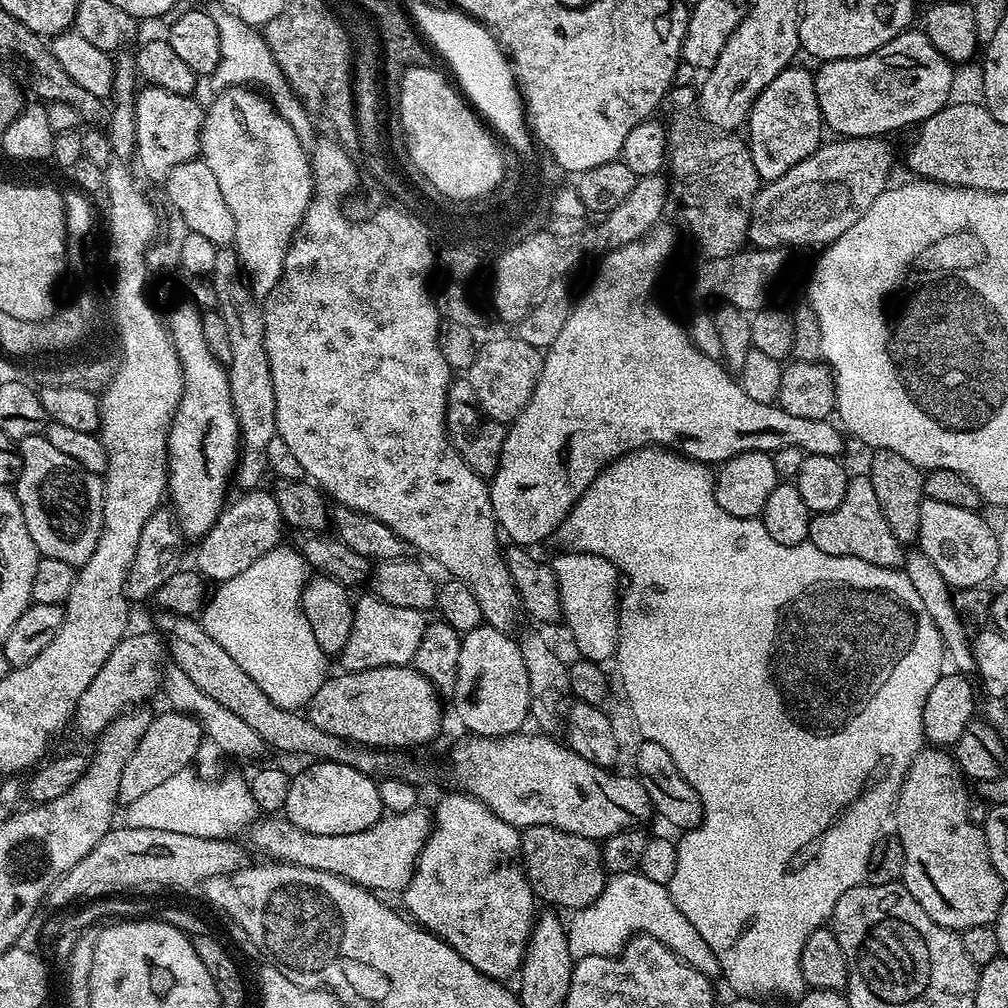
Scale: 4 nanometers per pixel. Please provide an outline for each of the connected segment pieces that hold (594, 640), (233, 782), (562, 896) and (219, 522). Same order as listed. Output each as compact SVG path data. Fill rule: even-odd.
M578 551L568 555L572 556L560 556L557 560L551 561L560 595L563 623L568 623L568 628L572 631L572 640L580 651L577 653L583 659L597 662L611 661L615 657L616 644L619 642L618 589L622 584L621 573L616 565L601 556Z
M192 770L166 778L162 786L142 794L127 805L127 827L146 830L174 830L178 834L194 834L198 838L219 840L235 835L239 828L247 829L257 819L258 809L248 789L248 780L240 776L224 776L221 780L203 780Z
M552 826L525 828L520 833L520 859L532 893L543 903L545 900L545 905L567 910L585 908L604 889L606 869L601 845L578 834L560 832Z
M245 491L236 501L233 499L221 512L207 536L199 537L194 568L205 581L219 582L234 578L234 574L242 574L242 570L262 558L262 554L281 547L280 535L286 532L284 519L275 495L271 491L262 491Z

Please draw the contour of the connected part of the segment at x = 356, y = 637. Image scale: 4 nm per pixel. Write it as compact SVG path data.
M365 594L361 600L357 599L354 607L354 622L350 638L346 638L346 646L340 651L339 667L346 672L361 672L382 666L411 665L414 650L418 650L418 642L422 642L425 613L413 608L390 606L371 594Z

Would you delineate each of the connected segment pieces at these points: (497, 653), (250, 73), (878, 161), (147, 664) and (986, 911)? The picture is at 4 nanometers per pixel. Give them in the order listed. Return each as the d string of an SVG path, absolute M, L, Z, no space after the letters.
M489 624L463 633L458 654L458 682L450 700L456 703L456 716L465 733L474 736L510 736L530 720L530 678L526 678L526 662L522 662L519 643L507 632L499 632Z
M213 7L211 14L220 31L220 64L206 80L206 84L213 88L213 93L219 94L227 88L255 86L267 93L276 113L292 127L294 134L298 134L298 138L304 145L315 144L318 133L312 129L313 117L309 116L303 102L296 97L294 90L288 85L288 79L282 74L276 59L272 57L272 51L268 49L268 43L264 41L263 35L258 34L257 29L251 24L238 26L236 15L223 7Z
M857 136L855 138L836 138L833 144L821 143L820 148L798 166L789 169L777 180L769 180L756 193L752 204L752 217L748 227L747 239L754 248L816 248L823 249L832 244L870 207L884 189L889 187L888 175L892 172L892 148L887 139L879 136Z
M155 631L152 632L140 632L137 636L132 636L133 634L125 635L124 639L118 642L118 646L114 646L110 658L106 658L102 670L98 670L98 674L94 674L94 682L90 682L90 686L86 686L86 694L82 694L82 698L78 698L74 717L74 728L76 724L77 730L82 735L92 736L91 738L99 737L101 730L110 722L114 722L114 718L118 718L133 706L140 706L148 702L148 699L155 692L157 695L162 684L162 663L160 664L160 659L163 656L165 659L166 644Z
M928 746L913 758L894 809L894 832L906 854L902 877L904 889L916 899L922 910L926 910L926 914L930 914L930 918L934 918L934 922L938 922L938 926L953 930L992 924L1006 898L1006 884L994 870L984 829L975 824L968 813L970 788L967 786L953 753L940 746Z

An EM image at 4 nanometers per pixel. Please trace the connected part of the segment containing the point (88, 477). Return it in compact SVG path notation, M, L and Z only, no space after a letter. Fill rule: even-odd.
M47 435L21 440L18 447L22 458L22 474L16 479L14 491L26 518L26 530L30 530L30 538L34 538L34 546L41 556L58 558L58 562L73 566L85 564L90 554L94 554L94 546L98 546L100 530L104 526L103 479L97 473L78 466L74 458L66 458L66 454L61 454L55 446L50 446Z

